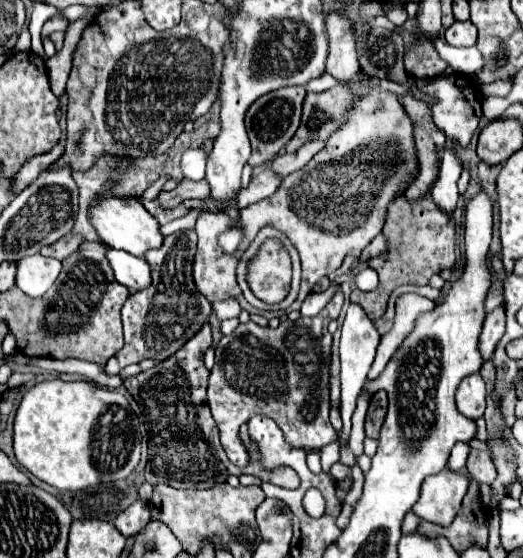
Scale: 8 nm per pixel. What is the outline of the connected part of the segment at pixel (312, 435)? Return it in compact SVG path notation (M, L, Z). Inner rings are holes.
M337 290L317 316L301 316L295 322L283 320L277 330L249 320L221 338L209 378L209 406L221 432L221 444L233 464L247 466L247 450L239 450L239 426L257 414L273 418L293 448L313 452L337 440L337 432L329 422L333 336L327 324L339 316L341 306L343 294Z

